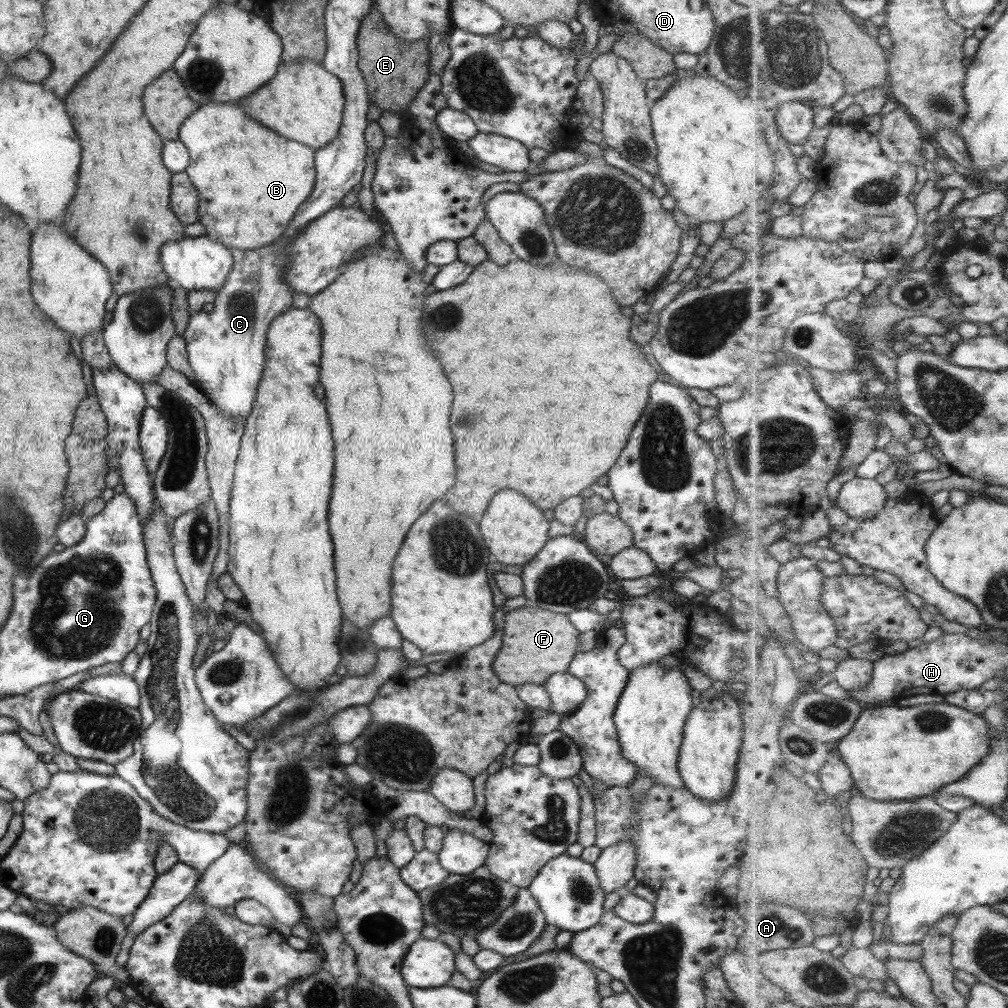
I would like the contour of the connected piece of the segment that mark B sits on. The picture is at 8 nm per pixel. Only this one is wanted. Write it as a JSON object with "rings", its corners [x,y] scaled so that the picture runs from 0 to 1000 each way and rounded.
{"rings":[[[209,101],[196,106],[178,125],[177,138],[187,151],[188,160],[183,172],[196,189],[196,220],[203,225],[203,236],[217,240],[227,248],[249,248],[275,239],[295,205],[312,186],[312,149],[271,133],[271,129],[245,117],[235,102]]]}

